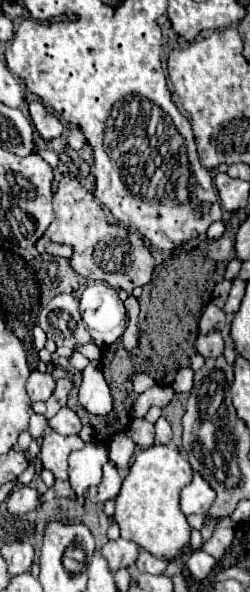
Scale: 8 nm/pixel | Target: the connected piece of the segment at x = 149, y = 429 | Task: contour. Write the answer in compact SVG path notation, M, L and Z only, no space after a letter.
M133 419L129 425L129 435L133 439L135 445L139 445L141 449L153 445L153 437L155 437L155 429L147 419Z

